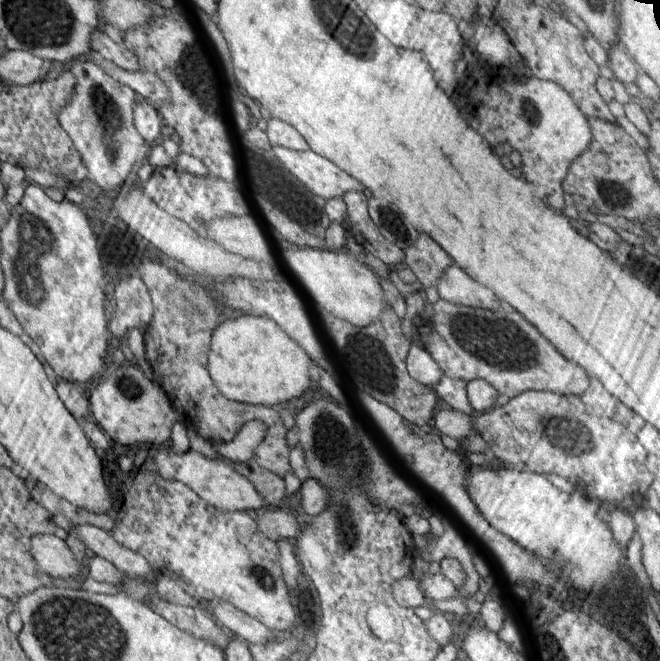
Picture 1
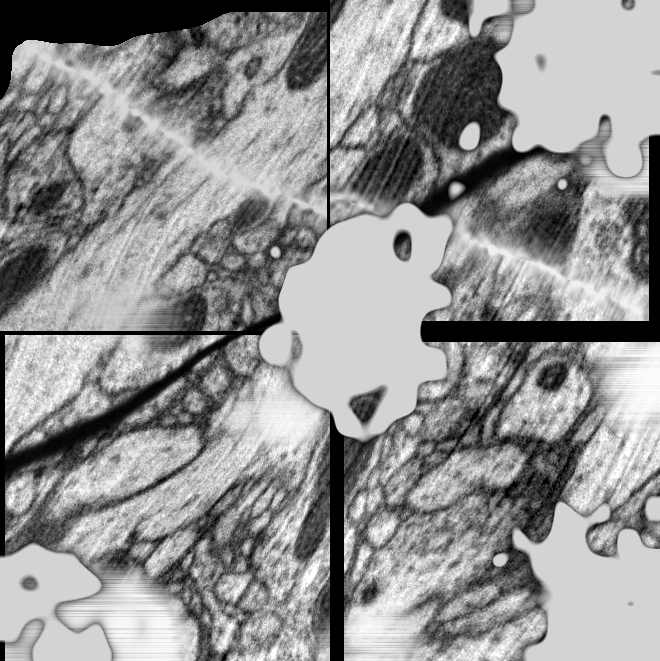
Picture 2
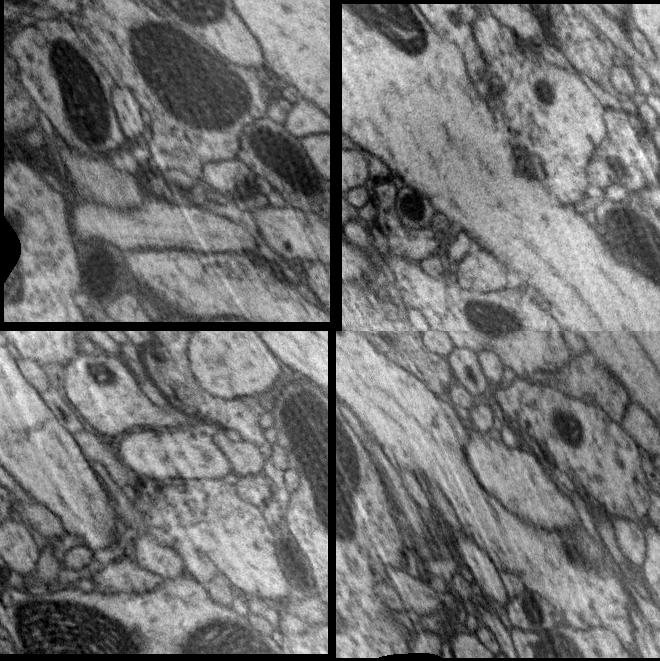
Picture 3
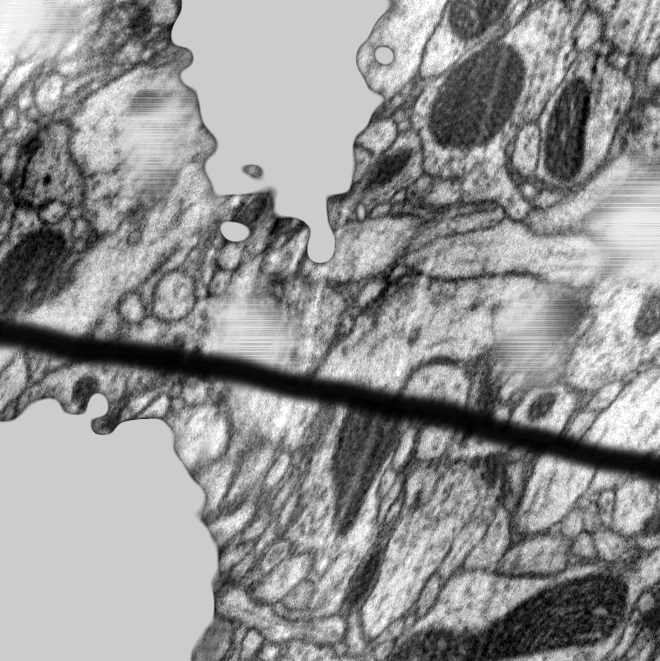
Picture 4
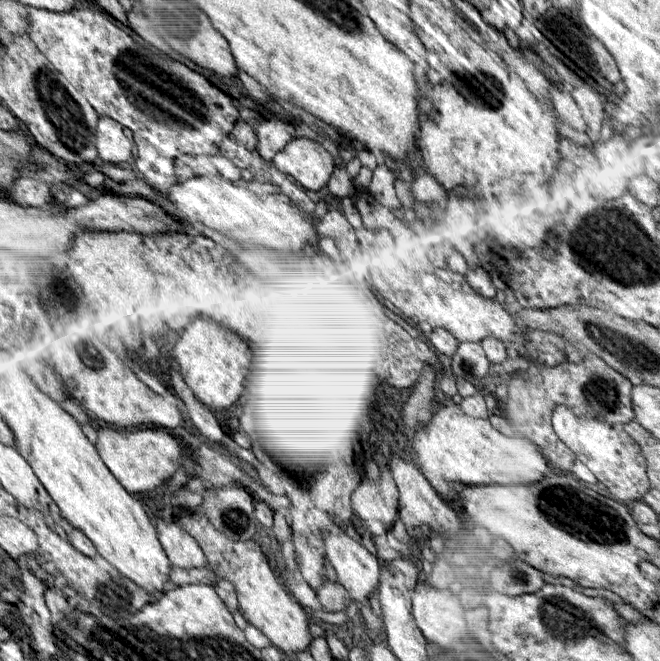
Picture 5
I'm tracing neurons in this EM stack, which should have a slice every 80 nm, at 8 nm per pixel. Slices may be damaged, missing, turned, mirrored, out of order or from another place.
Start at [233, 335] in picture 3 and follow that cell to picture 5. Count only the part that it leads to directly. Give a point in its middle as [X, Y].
[217, 365]

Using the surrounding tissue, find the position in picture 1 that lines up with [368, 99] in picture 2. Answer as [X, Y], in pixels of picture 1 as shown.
[276, 110]

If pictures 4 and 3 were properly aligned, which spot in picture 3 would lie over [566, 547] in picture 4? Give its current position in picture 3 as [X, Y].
[79, 576]

